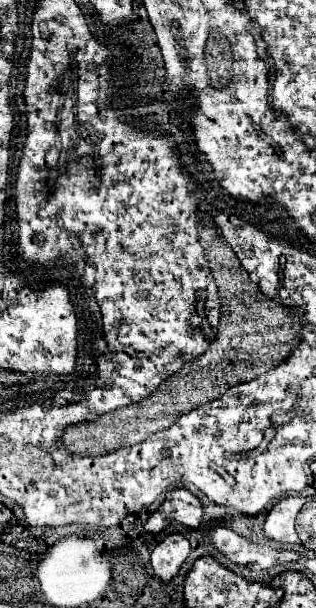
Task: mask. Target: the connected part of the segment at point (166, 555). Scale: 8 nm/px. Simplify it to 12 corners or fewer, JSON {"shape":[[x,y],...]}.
{"shape":[[180,532],[152,550],[152,568],[164,582],[174,578],[190,554]]}

